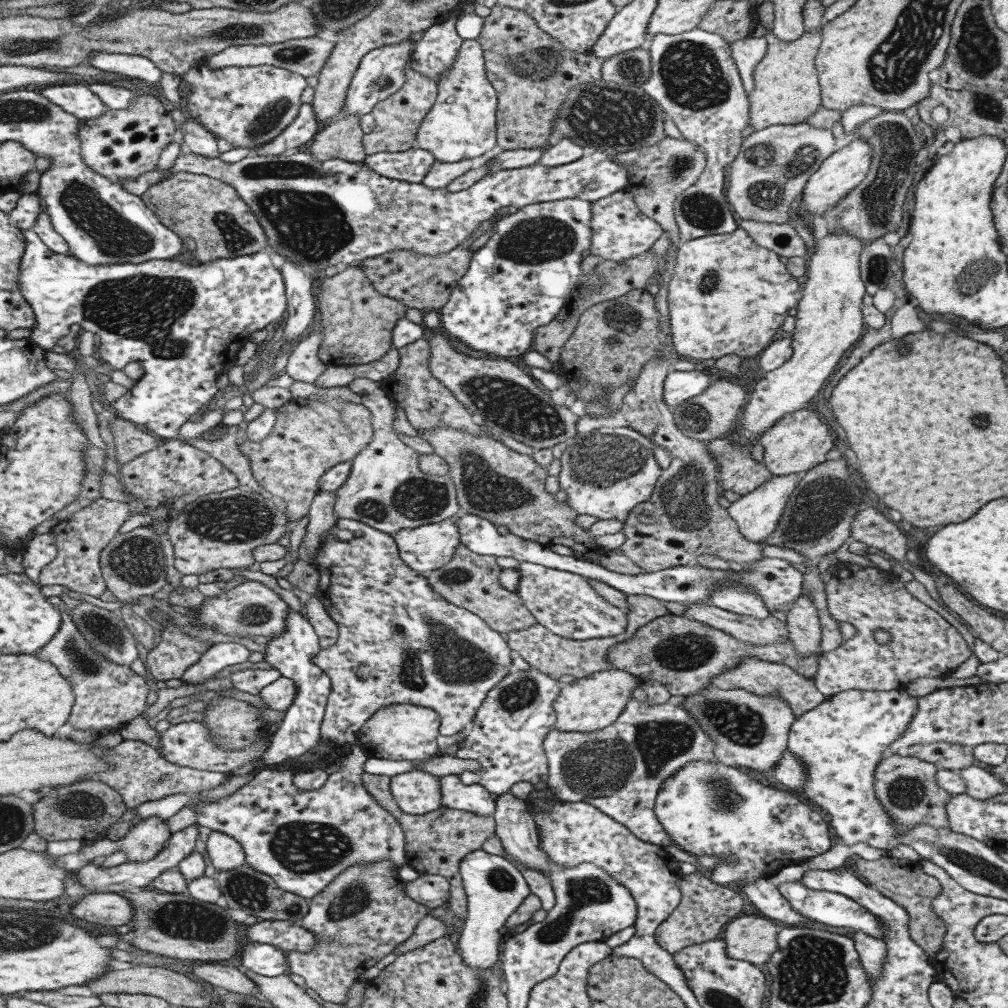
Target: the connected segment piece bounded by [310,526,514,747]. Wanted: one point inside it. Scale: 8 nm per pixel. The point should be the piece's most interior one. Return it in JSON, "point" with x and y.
{"point":[398,642]}

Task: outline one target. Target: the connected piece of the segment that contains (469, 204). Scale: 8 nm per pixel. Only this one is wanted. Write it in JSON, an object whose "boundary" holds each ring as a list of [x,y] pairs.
{"boundary":[[[184,145],[173,161],[170,171],[159,173],[157,168],[147,174],[139,175],[133,180],[121,180],[119,186],[133,194],[140,196],[147,188],[155,185],[159,180],[167,178],[177,172],[189,172],[195,175],[205,175],[216,178],[233,187],[239,199],[256,216],[261,225],[266,242],[283,259],[295,263],[301,268],[311,266],[311,270],[320,275],[327,267],[334,265],[358,265],[359,262],[379,256],[392,250],[412,250],[417,255],[433,257],[449,252],[459,246],[482,223],[493,216],[495,210],[509,207],[512,211],[518,208],[539,202],[550,202],[560,199],[576,199],[593,203],[605,199],[607,196],[621,190],[626,190],[629,184],[628,170],[617,162],[611,161],[611,156],[603,152],[593,152],[590,156],[581,158],[569,164],[557,167],[544,165],[530,165],[529,167],[495,170],[477,180],[471,187],[460,192],[447,192],[445,188],[433,190],[423,188],[421,184],[405,183],[402,180],[393,180],[377,175],[362,162],[353,163],[339,158],[315,161],[311,155],[299,151],[279,154],[264,158],[251,156],[243,158],[233,164],[223,163],[219,158],[207,159],[201,155],[193,155]]]}

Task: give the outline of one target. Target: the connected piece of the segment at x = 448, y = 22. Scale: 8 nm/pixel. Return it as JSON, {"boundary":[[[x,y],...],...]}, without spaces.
{"boundary":[[[456,16],[432,24],[423,31],[423,36],[417,41],[411,54],[409,65],[417,72],[438,83],[438,76],[444,73],[456,57],[456,52],[462,43],[462,38],[455,33],[454,24]]]}

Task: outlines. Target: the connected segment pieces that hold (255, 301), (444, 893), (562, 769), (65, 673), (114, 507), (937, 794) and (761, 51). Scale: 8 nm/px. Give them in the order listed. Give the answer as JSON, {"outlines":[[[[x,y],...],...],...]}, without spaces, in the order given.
{"outlines":[[[[30,228],[22,232],[27,246],[19,260],[18,287],[36,318],[36,327],[31,329],[29,340],[45,350],[67,333],[67,326],[78,324],[81,331],[89,330],[94,334],[94,354],[99,361],[114,369],[138,362],[142,375],[110,407],[115,416],[149,430],[162,440],[175,439],[181,424],[196,419],[201,406],[218,394],[217,375],[223,368],[232,366],[237,350],[249,340],[250,332],[261,330],[271,322],[280,323],[286,314],[280,270],[271,264],[266,253],[221,258],[197,266],[187,266],[175,258],[145,260],[139,264],[87,266],[71,256],[49,250]]],[[[419,874],[419,878],[404,884],[405,896],[426,906],[428,910],[444,904],[448,900],[449,883],[439,875]]],[[[632,696],[621,714],[608,727],[591,731],[589,734],[559,732],[551,728],[543,740],[543,751],[546,752],[548,768],[545,789],[559,801],[593,805],[603,814],[628,828],[639,840],[666,847],[673,842],[653,814],[658,788],[665,779],[676,773],[676,770],[684,767],[684,764],[693,761],[718,761],[714,758],[713,748],[715,748],[713,741],[679,704],[666,702],[650,704]]],[[[57,596],[46,597],[61,612],[61,626],[58,632],[43,648],[34,654],[39,660],[48,660],[57,673],[69,683],[73,693],[67,724],[77,730],[115,730],[121,729],[145,708],[145,696],[149,686],[141,676],[134,674],[128,666],[117,666],[97,652],[81,638],[77,628],[73,626],[70,614],[65,610],[63,602]]],[[[96,498],[86,507],[69,515],[52,527],[56,555],[39,569],[38,586],[61,585],[69,590],[98,597],[106,588],[99,564],[100,550],[117,534],[118,528],[131,516],[129,503]]],[[[899,753],[882,758],[873,771],[873,790],[876,799],[890,814],[893,824],[896,826],[896,835],[902,835],[917,823],[929,825],[935,828],[948,828],[944,804],[953,794],[945,792],[935,782],[934,774],[939,770],[937,766],[929,762],[901,756]]],[[[746,36],[730,43],[730,51],[734,60],[742,87],[748,96],[753,88],[752,72],[756,62],[762,59],[766,51],[764,37],[751,38]]]]}

